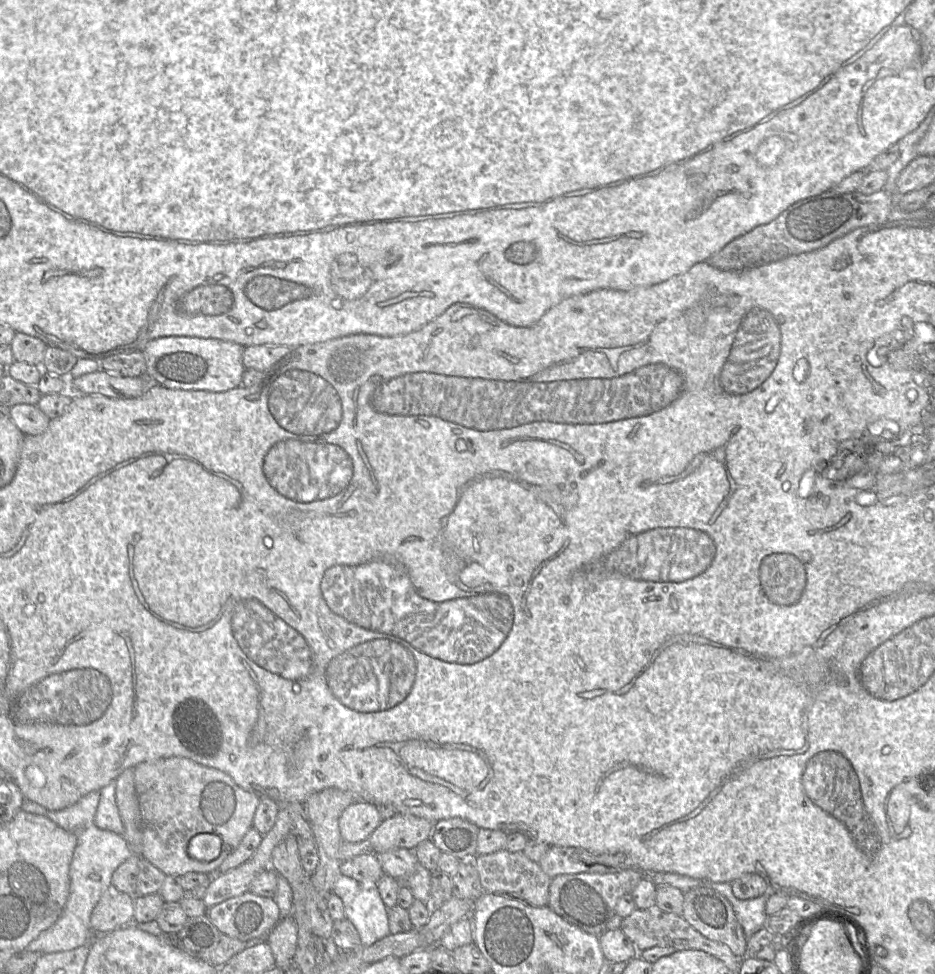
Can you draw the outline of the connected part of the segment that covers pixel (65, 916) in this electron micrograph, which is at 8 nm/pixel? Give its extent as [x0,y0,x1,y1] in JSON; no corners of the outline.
[22,791,134,954]

